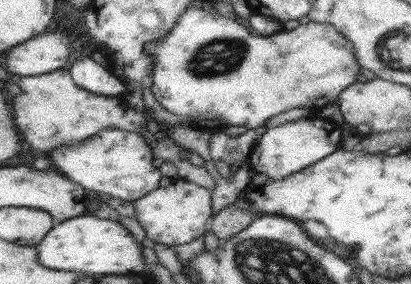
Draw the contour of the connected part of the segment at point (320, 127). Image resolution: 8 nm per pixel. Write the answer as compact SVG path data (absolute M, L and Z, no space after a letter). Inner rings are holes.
M313 115L267 128L249 154L249 165L256 173L265 173L271 179L285 179L339 149L341 129L335 122Z

